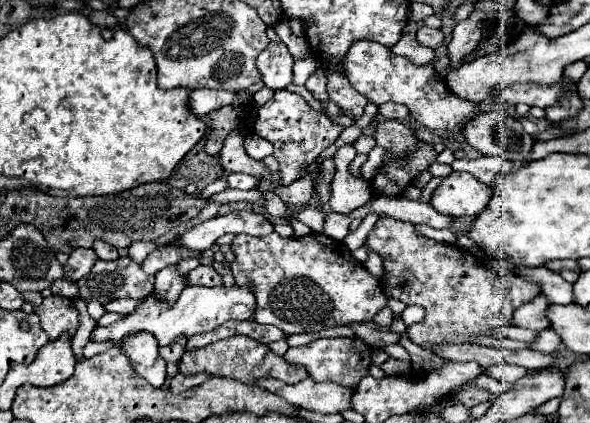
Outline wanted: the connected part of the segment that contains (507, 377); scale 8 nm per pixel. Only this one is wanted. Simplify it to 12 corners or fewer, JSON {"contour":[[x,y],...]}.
{"contour":[[496,364],[486,370],[502,384],[514,384],[528,370],[514,364]]}

